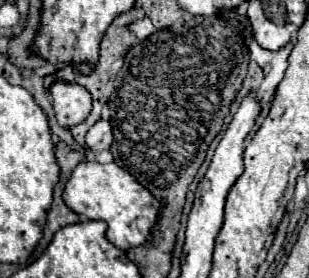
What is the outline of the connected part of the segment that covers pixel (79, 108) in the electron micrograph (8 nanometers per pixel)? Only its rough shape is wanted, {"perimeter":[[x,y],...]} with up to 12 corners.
{"perimeter":[[79,84],[49,88],[57,122],[81,124],[91,112],[91,94]]}

